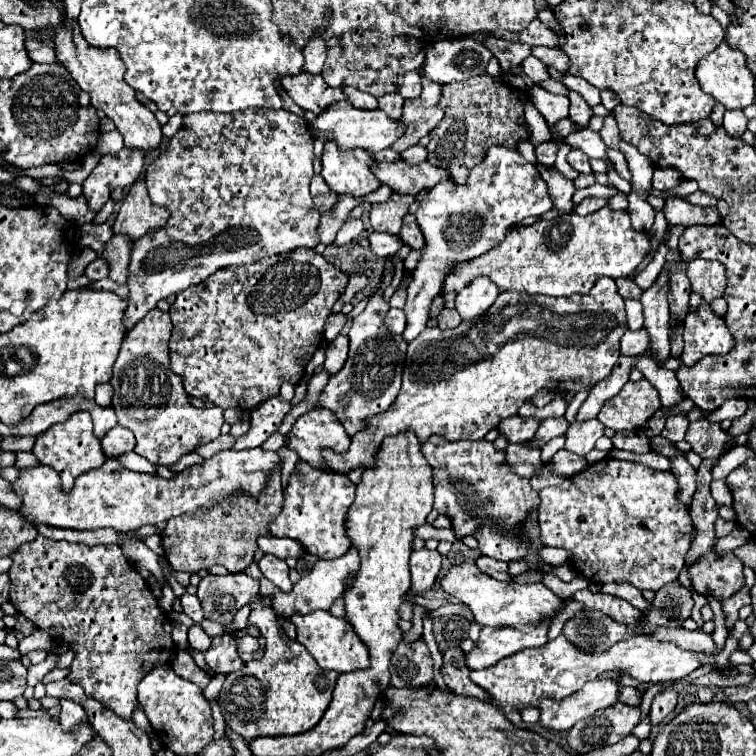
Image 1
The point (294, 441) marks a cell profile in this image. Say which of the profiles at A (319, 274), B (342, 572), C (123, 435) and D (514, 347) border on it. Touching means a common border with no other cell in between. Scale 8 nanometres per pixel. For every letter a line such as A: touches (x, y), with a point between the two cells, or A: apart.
A: apart
B: apart
C: apart
D: touches (334, 450)

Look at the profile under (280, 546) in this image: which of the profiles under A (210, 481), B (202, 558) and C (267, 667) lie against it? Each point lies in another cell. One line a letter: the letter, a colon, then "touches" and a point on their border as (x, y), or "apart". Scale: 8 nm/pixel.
A: apart
B: touches (262, 536)
C: apart

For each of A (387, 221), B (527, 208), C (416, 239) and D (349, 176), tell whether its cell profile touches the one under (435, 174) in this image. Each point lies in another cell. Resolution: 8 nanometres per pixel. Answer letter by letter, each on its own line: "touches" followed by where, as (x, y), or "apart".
A: touches (404, 194)
B: touches (438, 183)
C: apart
D: touches (375, 174)

